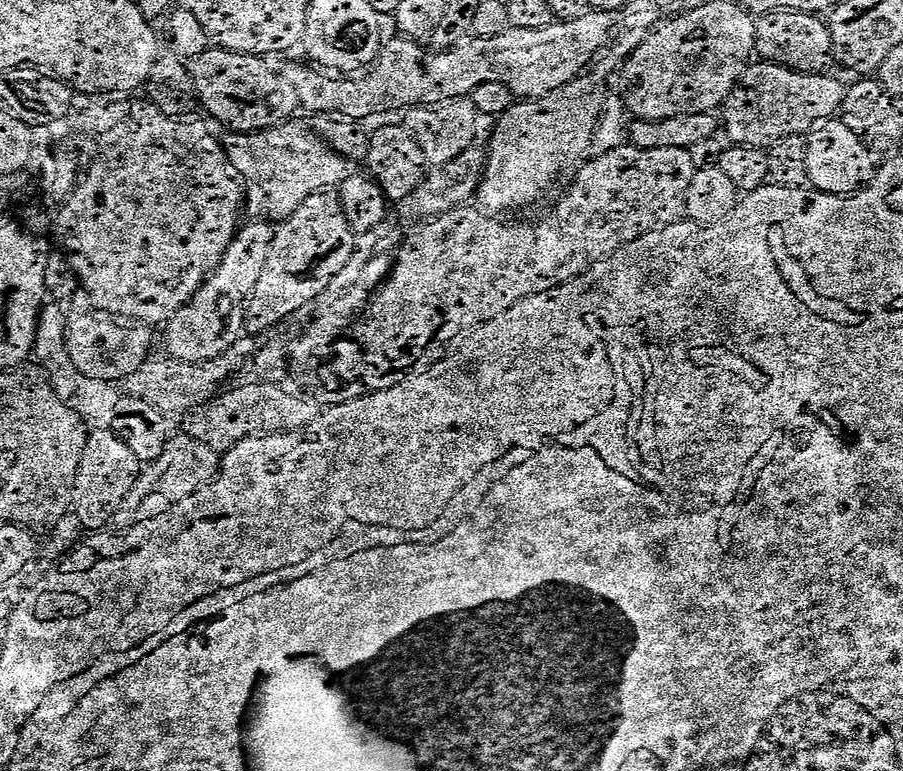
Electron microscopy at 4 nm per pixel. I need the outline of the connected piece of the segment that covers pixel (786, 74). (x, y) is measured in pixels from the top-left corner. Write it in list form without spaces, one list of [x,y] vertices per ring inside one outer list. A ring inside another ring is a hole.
[[[756,62],[745,68],[736,88],[722,105],[722,132],[728,135],[727,143],[737,148],[771,150],[793,138],[804,138],[800,136],[841,111],[841,97],[836,97],[839,82],[824,79],[828,78],[793,72],[767,62]]]

